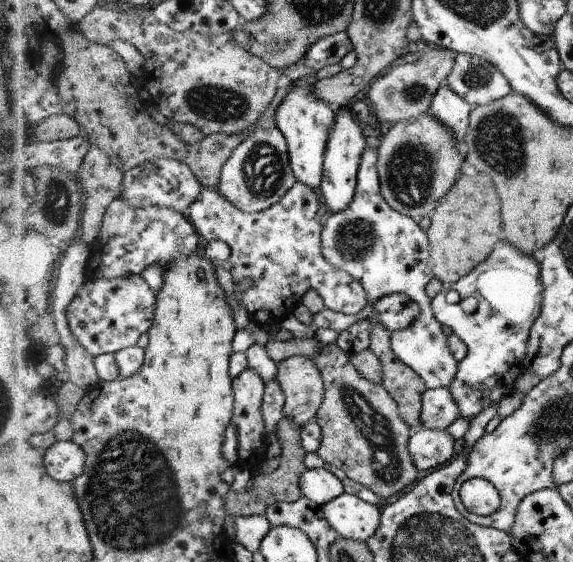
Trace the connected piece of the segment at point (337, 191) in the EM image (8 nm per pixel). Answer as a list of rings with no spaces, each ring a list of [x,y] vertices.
[[[339,111],[338,125],[330,133],[330,149],[326,149],[326,181],[321,181],[320,194],[329,210],[334,213],[344,212],[353,202],[357,190],[357,173],[360,171],[361,157],[364,155],[366,139],[360,125],[346,111]]]

